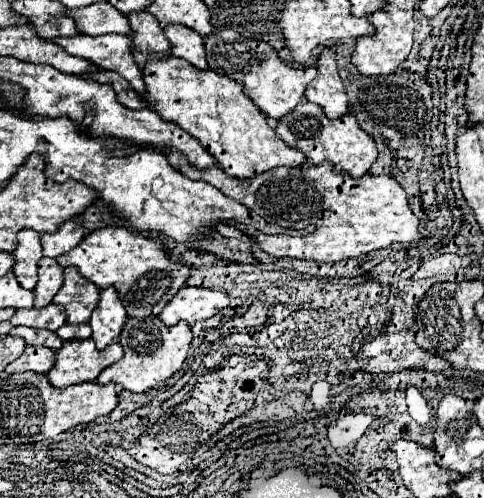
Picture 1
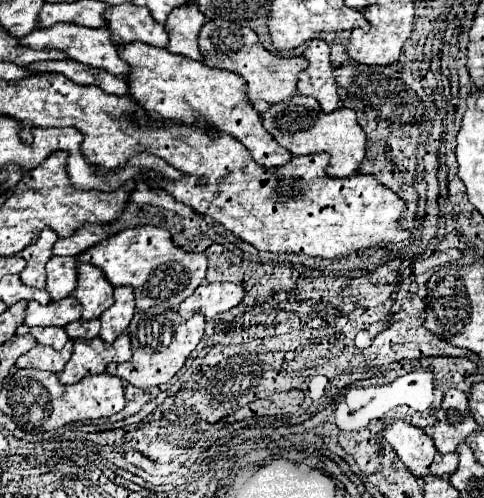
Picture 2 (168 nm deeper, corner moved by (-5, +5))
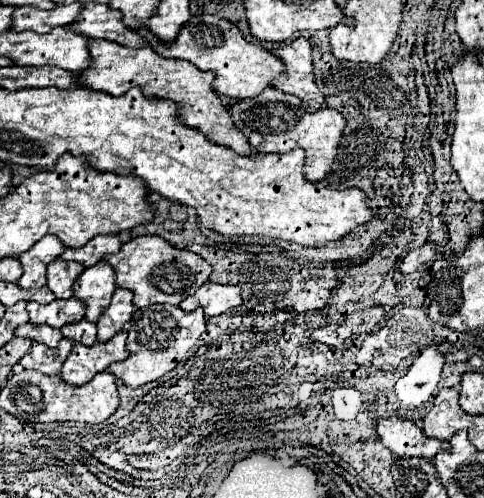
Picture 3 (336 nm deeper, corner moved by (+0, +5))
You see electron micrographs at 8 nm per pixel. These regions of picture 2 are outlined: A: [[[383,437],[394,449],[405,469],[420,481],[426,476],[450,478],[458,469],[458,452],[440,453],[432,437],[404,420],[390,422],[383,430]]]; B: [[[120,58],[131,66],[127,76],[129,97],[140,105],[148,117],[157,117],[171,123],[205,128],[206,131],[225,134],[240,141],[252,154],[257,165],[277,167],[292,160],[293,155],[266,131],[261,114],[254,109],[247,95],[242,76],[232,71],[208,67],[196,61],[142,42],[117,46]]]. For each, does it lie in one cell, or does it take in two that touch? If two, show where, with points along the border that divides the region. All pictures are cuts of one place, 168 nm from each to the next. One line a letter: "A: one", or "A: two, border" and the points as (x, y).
A: one
B: one

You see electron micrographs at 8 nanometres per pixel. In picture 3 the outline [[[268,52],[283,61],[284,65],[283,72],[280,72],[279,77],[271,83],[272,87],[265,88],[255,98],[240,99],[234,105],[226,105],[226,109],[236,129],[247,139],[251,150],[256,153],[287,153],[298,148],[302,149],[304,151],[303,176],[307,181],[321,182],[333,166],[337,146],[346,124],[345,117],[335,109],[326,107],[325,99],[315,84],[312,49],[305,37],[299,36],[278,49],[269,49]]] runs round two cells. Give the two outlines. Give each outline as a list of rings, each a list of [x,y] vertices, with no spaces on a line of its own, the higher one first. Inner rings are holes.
[[[299,36],[278,49],[269,49],[268,52],[283,61],[284,65],[283,72],[271,83],[274,89],[299,97],[307,113],[326,107],[325,99],[315,84],[312,49],[305,37]]]
[[[273,86],[265,88],[255,98],[240,99],[234,105],[226,105],[226,109],[236,129],[247,139],[248,145],[251,146],[251,150],[254,150],[254,152],[287,153],[298,148],[302,149],[304,151],[303,176],[307,181],[321,182],[333,166],[337,146],[346,124],[345,117],[342,113],[336,112],[335,109],[322,107],[319,111],[307,113],[303,109],[299,97],[283,93],[283,91],[274,89]]]

